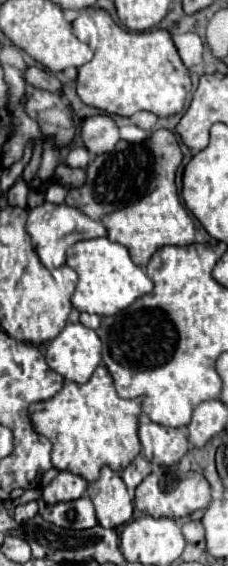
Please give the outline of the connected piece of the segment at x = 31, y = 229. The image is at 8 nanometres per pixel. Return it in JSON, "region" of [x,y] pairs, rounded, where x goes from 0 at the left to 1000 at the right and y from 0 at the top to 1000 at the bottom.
{"region":[[[184,357],[175,364],[149,364],[149,367],[123,371],[114,410],[132,417],[140,438],[158,438],[175,463],[211,477],[237,477],[237,473],[281,466],[289,442],[316,431],[333,431],[351,424],[386,424],[386,420],[465,417],[465,403],[447,399],[447,392],[421,392],[421,389],[386,385],[377,378],[351,378],[333,367],[307,367],[289,360],[228,360],[228,357]]]}

